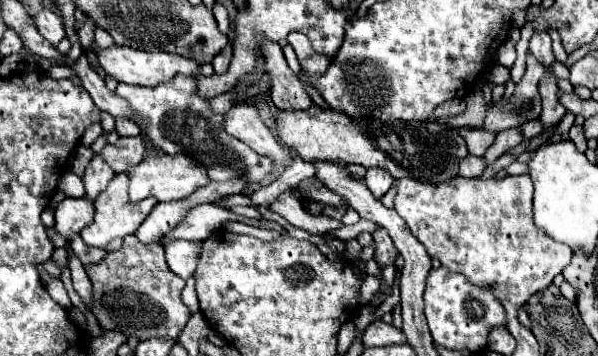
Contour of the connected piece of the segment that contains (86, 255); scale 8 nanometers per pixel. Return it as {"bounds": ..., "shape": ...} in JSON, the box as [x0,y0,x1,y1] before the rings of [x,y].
{"bounds":[70,236,106,266],"shape":[[[74,236],[74,240],[70,242],[70,248],[74,250],[74,254],[80,258],[80,262],[84,266],[94,266],[100,264],[106,256],[106,250],[98,250],[98,248],[86,248],[86,244],[82,242],[80,236]]]}

